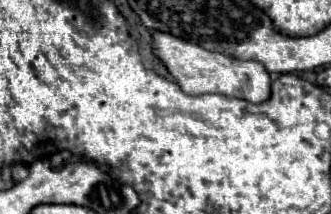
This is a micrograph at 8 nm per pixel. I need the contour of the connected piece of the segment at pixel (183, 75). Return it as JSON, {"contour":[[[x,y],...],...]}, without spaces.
{"contour":[[[154,31],[152,39],[154,39],[152,45],[154,55],[158,55],[158,59],[166,65],[170,75],[180,85],[180,89],[188,95],[218,93],[226,97],[240,97],[250,103],[262,103],[270,97],[270,75],[258,61],[238,61],[230,55],[206,51],[196,43],[178,39],[162,31]]]}

